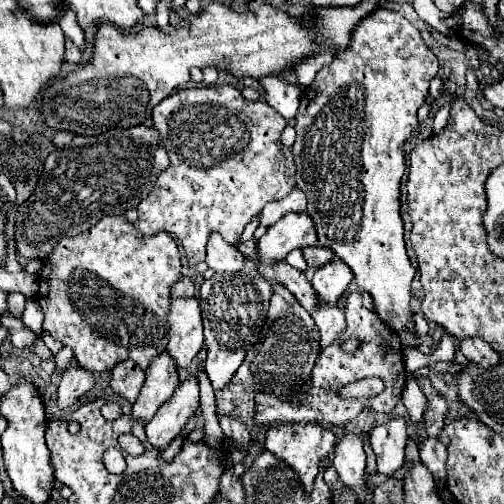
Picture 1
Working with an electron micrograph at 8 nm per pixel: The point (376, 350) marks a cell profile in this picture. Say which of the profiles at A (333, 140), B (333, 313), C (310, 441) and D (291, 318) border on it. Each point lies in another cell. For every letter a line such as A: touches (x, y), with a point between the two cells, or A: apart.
A: touches (389, 327)
B: touches (339, 334)
C: touches (299, 422)
D: touches (272, 396)

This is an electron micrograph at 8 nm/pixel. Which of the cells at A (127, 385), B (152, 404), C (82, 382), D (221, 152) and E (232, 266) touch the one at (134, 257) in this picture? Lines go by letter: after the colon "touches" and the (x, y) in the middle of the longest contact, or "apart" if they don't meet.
A: touches (132, 362)
B: touches (154, 359)
C: touches (83, 367)
D: touches (152, 234)
E: apart

